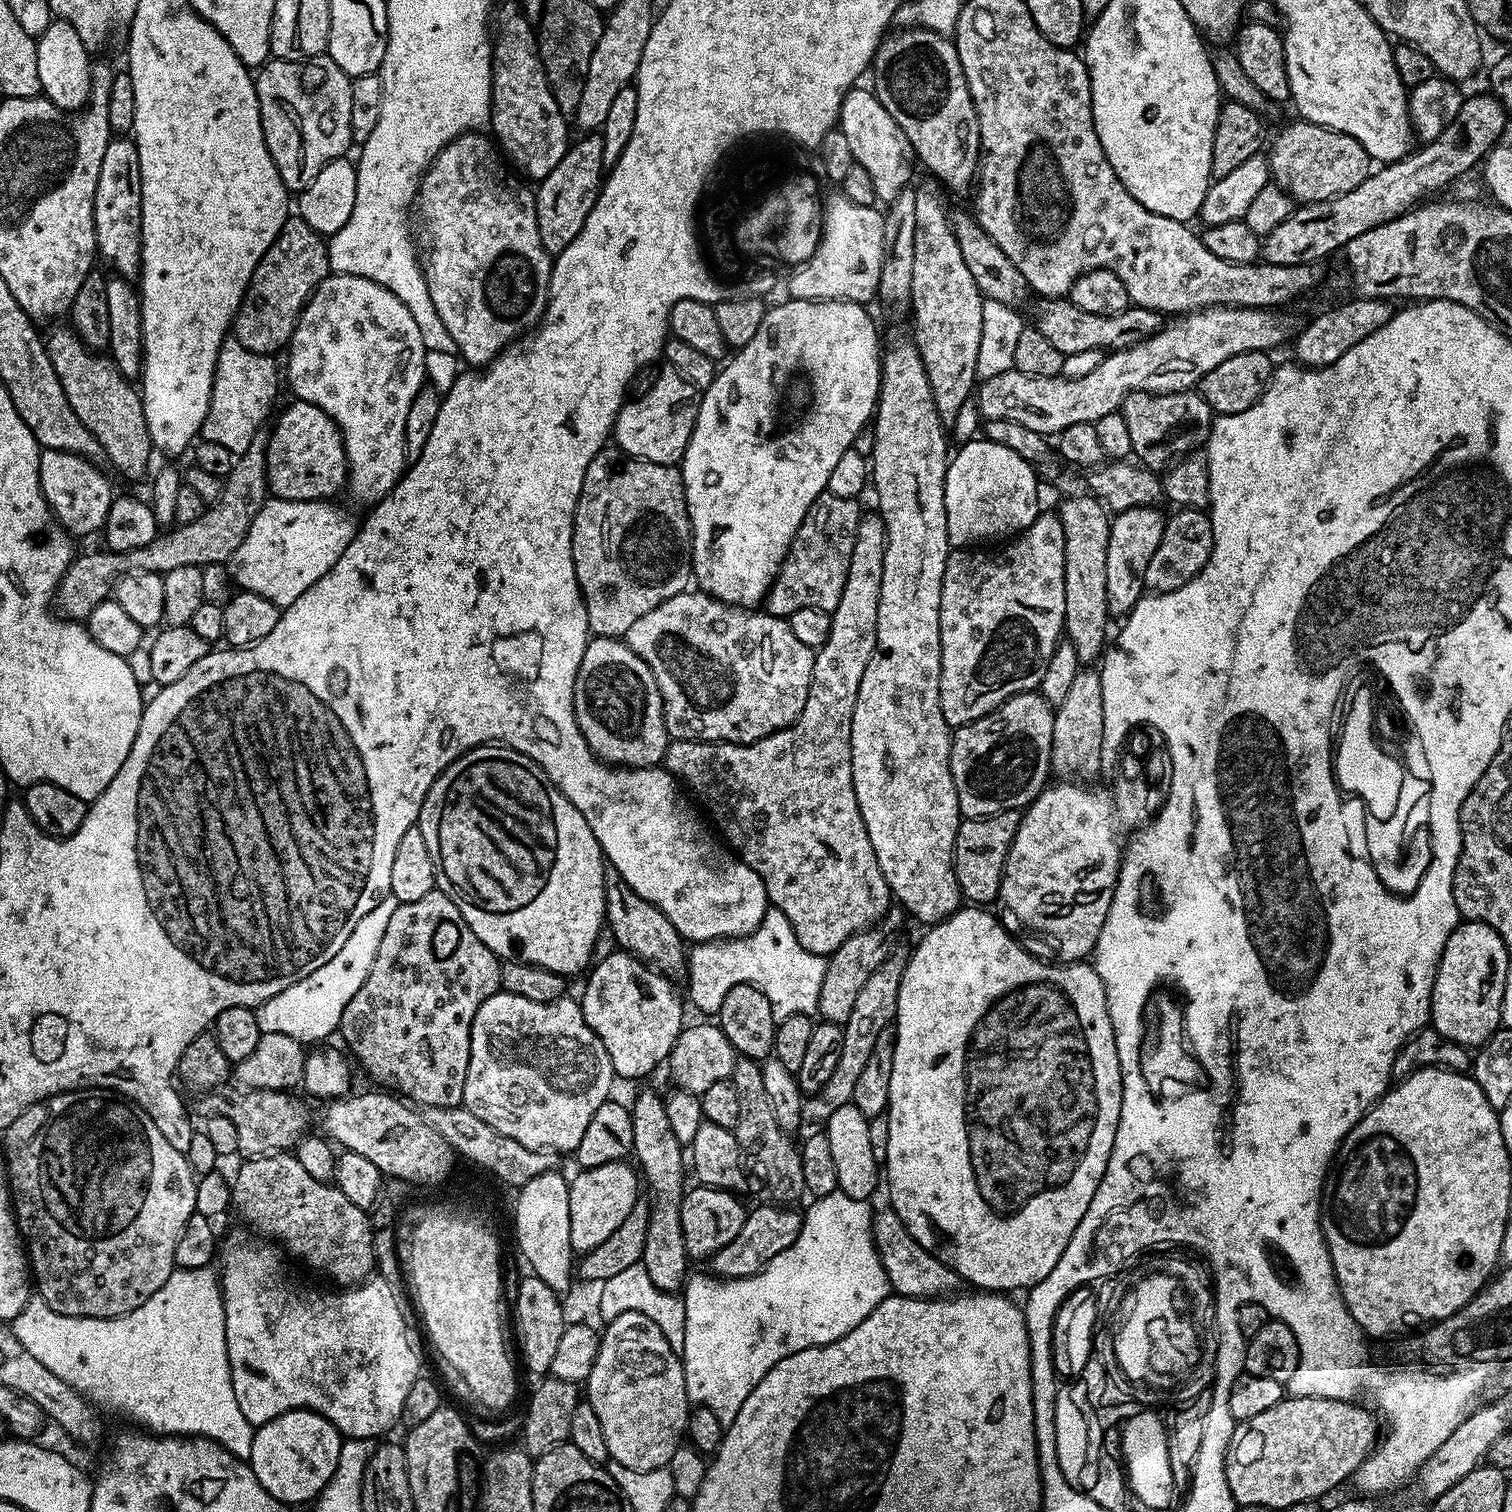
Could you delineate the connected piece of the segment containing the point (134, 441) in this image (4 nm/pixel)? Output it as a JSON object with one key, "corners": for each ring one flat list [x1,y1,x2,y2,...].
{"corners":[[71,327,56,328,46,336,48,357,62,382,66,402,78,414,82,426,98,438,104,451,105,461,113,464,128,480,144,480,147,462,154,451,152,439,146,430,146,418,142,410,140,393,130,385,129,377,116,369,116,364,107,355,86,347]]}

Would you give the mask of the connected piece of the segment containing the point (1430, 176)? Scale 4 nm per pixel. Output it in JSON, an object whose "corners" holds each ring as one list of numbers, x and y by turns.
{"corners":[[1491,91,1476,92,1465,95,1464,105,1458,110,1458,118,1438,134,1436,140,1429,140,1417,147,1400,160,1394,160,1377,167,1361,184,1354,186,1341,196,1335,196,1322,202,1300,204,1274,229,1270,235,1263,237,1262,256,1269,264,1311,264,1323,256,1339,253,1350,238,1366,234,1379,224,1414,208,1431,192,1444,188,1447,184,1464,176,1472,167,1479,165,1484,157,1501,143,1500,135,1508,124,1509,109]]}

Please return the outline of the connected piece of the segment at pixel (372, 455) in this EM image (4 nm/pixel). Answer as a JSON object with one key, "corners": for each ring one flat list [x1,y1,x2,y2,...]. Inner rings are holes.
{"corners":[[328,275,313,290,308,298,308,303,300,311,300,317,296,319,296,329,292,331,292,339,286,345,286,353,288,352,288,384,292,387,293,392,291,395,295,399,305,400,314,406,318,406,338,426,340,437,344,439,344,449,348,459,346,492,349,492,360,504,376,505,400,481,401,476,406,471,406,457,404,454,406,414,410,411,410,402,414,398,414,394,418,394,418,390,425,387,426,384,424,374,425,351,422,334,418,334,418,325,414,323,414,317,411,316,410,310,406,310,406,306,402,306,402,302,398,302,398,298,394,294,390,294,390,290,386,290,361,276]]}

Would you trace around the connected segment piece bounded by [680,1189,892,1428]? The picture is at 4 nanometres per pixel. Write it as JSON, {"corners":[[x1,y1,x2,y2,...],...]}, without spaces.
{"corners":[[840,1189,831,1191,830,1194,815,1197,810,1203,812,1204,807,1210,803,1211,798,1238,786,1250,782,1250,781,1253,776,1254,766,1264,763,1270,756,1272,752,1276,738,1279,730,1279,728,1277,719,1278,709,1273,706,1273,707,1275,694,1275,693,1273,685,1280,682,1288,682,1297,686,1308,686,1324,684,1350,680,1357,683,1366,684,1381,686,1382,687,1396,693,1405,703,1403,712,1412,710,1413,711,1417,723,1428,733,1424,737,1418,737,1414,741,1412,742,1403,746,1402,746,1398,750,1396,750,1391,754,1390,755,1386,758,1386,762,1378,778,1362,790,1357,791,1354,796,1354,800,1350,823,1348,830,1342,844,1337,891,1295,892,1291,889,1286,889,1278,886,1275,886,1270,882,1266,881,1258,877,1254,873,1242,872,1217,874,1210,870,1208,872,1207,871,1203,866,1200,850,1198,849,1195]]}

